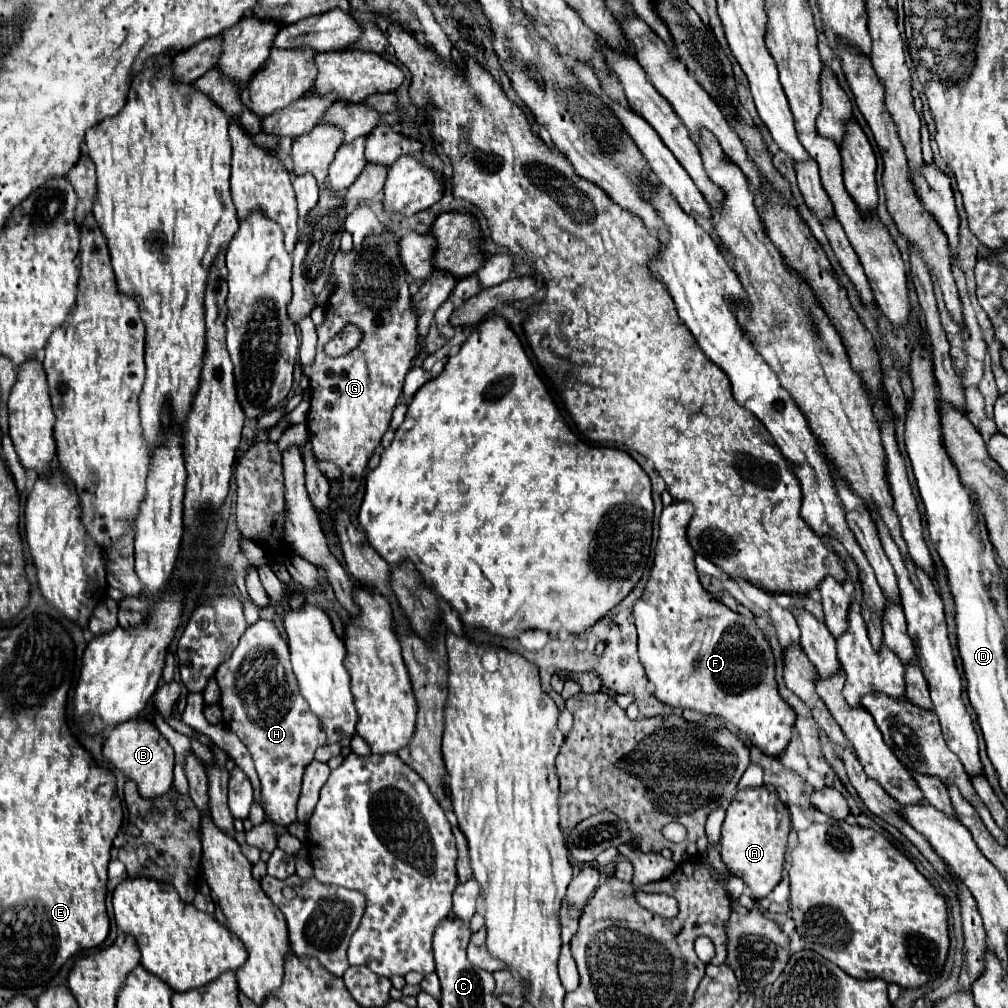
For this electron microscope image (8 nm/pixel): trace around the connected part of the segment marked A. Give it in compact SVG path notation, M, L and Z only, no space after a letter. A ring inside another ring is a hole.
M765 787L739 791L727 807L721 827L721 859L733 875L743 879L757 901L767 897L781 881L789 831L791 819L787 807Z

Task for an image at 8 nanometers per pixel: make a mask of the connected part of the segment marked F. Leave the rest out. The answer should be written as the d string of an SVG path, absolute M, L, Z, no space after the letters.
M671 503L661 513L661 531L655 549L653 569L641 599L633 607L635 627L639 635L639 661L645 667L649 683L655 685L655 697L661 703L729 719L733 725L737 725L741 733L747 735L747 739L757 749L761 749L769 757L779 757L791 741L795 711L777 693L771 647L753 619L727 609L701 587L693 563L693 549L687 541L689 519L689 503Z

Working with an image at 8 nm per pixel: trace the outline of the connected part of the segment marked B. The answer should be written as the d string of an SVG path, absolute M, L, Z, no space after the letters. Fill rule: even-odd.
M135 719L123 723L123 727L115 727L103 743L103 757L113 769L119 769L135 783L145 799L163 797L173 787L173 749L151 721Z

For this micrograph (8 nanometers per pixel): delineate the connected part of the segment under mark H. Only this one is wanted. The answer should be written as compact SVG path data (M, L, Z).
M257 621L251 625L231 659L227 659L215 679L221 687L221 709L227 727L247 745L257 775L263 785L265 811L277 825L291 825L297 821L295 809L301 793L301 779L305 767L313 761L315 749L325 745L319 719L309 711L305 699L299 695L295 675L291 671L289 647L271 621Z

